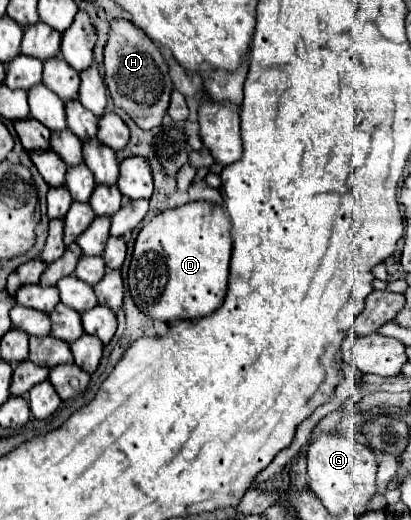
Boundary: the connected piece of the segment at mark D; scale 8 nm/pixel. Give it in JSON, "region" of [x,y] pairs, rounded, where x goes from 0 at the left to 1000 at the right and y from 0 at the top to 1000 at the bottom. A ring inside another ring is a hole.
{"region":[[[477,385],[399,404],[331,458],[311,515],[316,565],[341,596],[409,623],[428,619],[428,612],[506,608],[545,577],[560,488],[560,419],[550,419],[540,392]]]}

